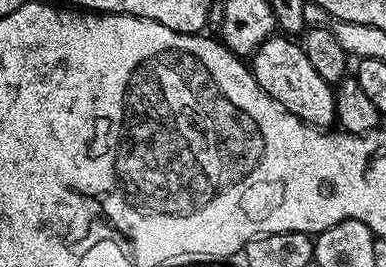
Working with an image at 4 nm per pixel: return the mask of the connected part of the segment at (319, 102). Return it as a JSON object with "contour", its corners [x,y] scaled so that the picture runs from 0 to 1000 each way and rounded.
{"contour":[[[746,131],[694,139],[653,202],[648,255],[658,296],[679,326],[679,341],[689,341],[689,356],[699,356],[720,386],[731,386],[731,401],[741,401],[741,416],[772,431],[777,453],[790,453],[793,464],[821,476],[850,476],[850,464],[858,472],[868,457],[870,356],[863,322],[850,318],[845,296],[834,296],[834,281],[824,281],[824,266],[813,266],[803,221],[793,221],[793,191],[775,150]]]}

